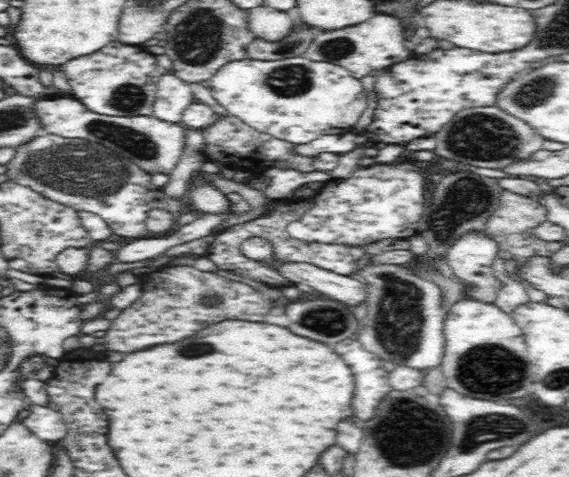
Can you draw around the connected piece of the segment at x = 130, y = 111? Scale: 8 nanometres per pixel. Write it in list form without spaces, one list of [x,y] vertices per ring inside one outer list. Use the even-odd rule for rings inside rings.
[[[119,41],[106,44],[101,50],[91,54],[78,56],[64,62],[59,68],[67,78],[74,100],[85,106],[91,113],[107,117],[149,117],[153,114],[154,102],[157,98],[156,86],[158,78],[167,71],[157,64],[153,53],[143,50],[142,46],[125,45]]]

